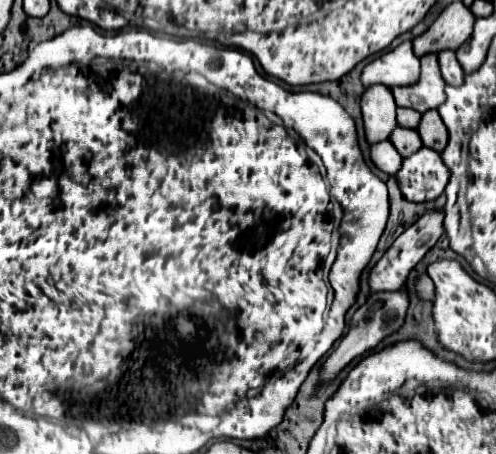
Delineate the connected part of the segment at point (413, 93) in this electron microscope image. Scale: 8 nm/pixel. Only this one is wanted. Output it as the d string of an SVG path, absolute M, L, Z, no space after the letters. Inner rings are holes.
M423 56L421 58L421 76L419 82L407 88L393 88L397 106L401 108L413 108L417 112L427 112L439 108L447 96L445 96L445 80L439 70L437 56Z

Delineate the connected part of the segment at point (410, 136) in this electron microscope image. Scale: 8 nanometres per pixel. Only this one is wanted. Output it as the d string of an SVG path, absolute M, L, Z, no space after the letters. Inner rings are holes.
M401 126L395 128L395 132L391 134L391 142L403 158L415 154L423 146L417 130L407 130L407 128L401 128Z

